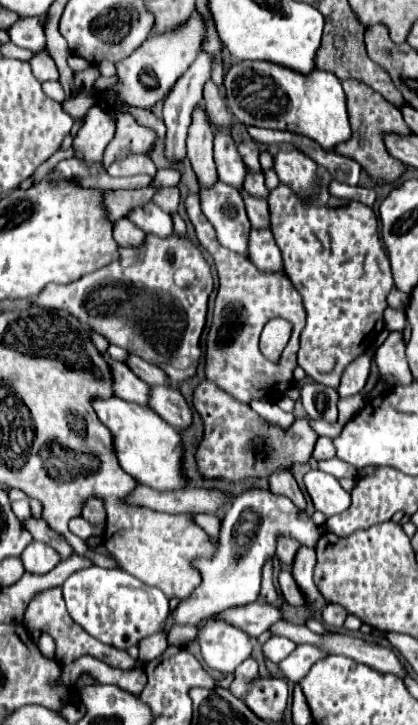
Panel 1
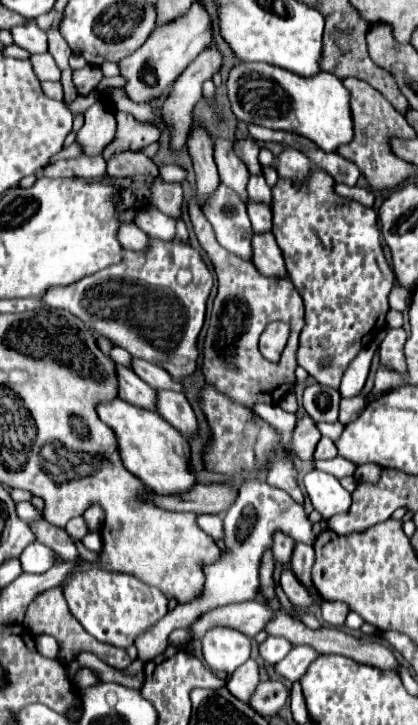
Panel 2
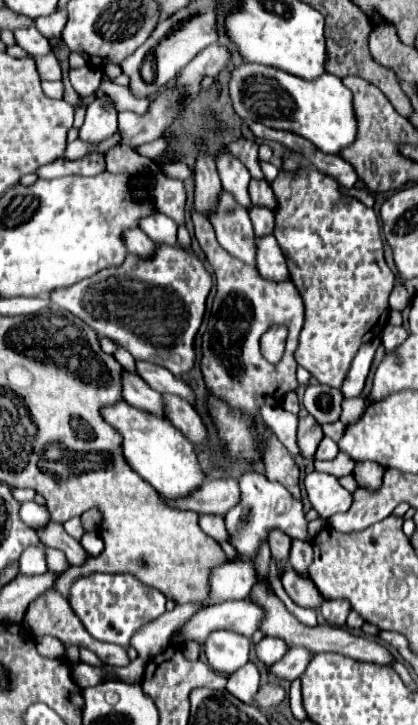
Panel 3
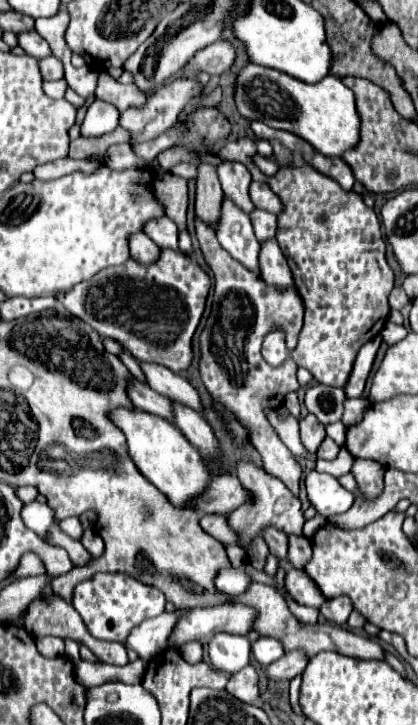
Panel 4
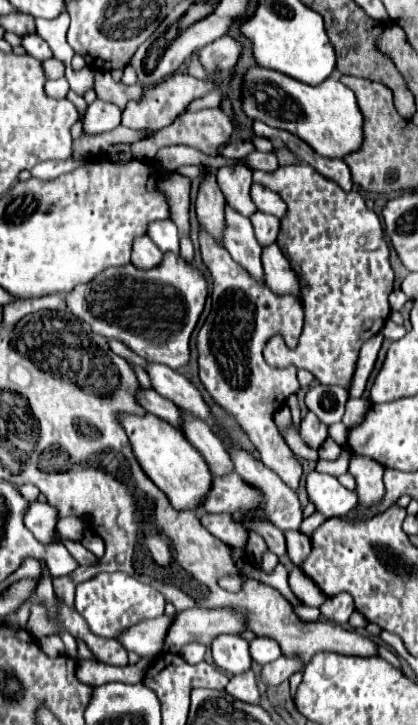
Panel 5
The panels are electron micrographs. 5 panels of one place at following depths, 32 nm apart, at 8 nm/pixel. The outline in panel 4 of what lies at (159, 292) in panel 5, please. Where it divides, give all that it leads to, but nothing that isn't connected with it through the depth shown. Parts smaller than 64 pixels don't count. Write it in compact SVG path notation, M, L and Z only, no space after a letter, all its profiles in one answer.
M164 248L160 250L158 258L160 260L152 264L140 264L130 258L122 266L104 268L90 280L84 280L66 292L56 292L56 300L76 318L90 324L100 336L112 338L122 344L136 360L162 364L166 368L172 368L172 372L180 372L186 370L192 362L192 336L200 324L212 282L202 266L192 256L186 256L180 250Z

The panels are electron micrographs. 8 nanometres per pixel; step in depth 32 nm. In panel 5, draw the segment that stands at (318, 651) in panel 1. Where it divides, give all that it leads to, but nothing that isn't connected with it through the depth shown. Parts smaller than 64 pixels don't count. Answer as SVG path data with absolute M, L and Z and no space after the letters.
M294 654L294 656L280 656L272 664L266 664L262 668L262 680L266 686L278 686L286 678L290 678L294 672L300 672L304 668L304 662Z

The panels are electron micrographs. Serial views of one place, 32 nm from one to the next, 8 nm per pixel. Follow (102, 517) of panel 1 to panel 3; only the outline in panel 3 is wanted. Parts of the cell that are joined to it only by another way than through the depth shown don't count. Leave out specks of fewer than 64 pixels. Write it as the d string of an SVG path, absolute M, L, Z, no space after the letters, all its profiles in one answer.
M90 508L90 510L86 510L86 512L82 514L82 520L84 520L84 528L86 528L86 530L96 530L96 526L98 526L100 520L102 520L102 514L100 514L98 508Z

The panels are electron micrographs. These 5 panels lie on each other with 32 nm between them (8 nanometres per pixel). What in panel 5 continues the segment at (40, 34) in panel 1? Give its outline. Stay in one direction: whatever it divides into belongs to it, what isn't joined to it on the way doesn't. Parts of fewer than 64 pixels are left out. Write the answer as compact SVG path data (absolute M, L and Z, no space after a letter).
M36 32L22 36L22 46L24 46L24 50L26 50L30 56L34 56L34 58L38 58L38 60L52 58L50 46L48 46Z

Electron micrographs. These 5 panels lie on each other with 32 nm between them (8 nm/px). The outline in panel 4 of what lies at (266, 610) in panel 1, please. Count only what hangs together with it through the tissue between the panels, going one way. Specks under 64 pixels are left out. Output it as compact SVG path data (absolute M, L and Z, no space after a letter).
M218 604L210 608L194 608L180 624L172 630L170 648L180 648L184 642L196 640L202 646L208 644L208 636L212 632L232 632L248 636L254 630L258 612L252 606L244 604Z

